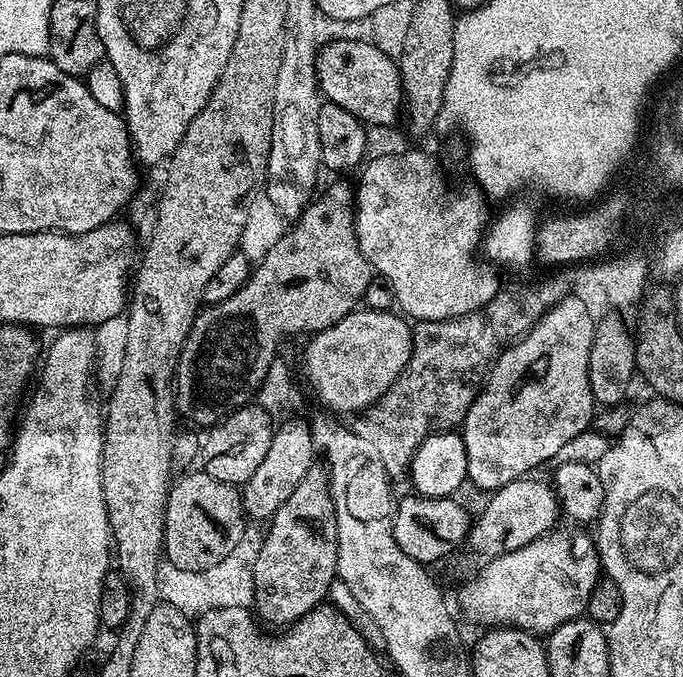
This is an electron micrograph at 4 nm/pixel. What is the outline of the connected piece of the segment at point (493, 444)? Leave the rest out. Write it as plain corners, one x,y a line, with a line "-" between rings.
565,294
545,311
528,333
496,357
481,389
466,414
462,435
466,448
467,483
491,494
497,488
527,477
531,468
555,461
558,450
570,438
589,431
594,401
587,378
587,363
596,324
579,299

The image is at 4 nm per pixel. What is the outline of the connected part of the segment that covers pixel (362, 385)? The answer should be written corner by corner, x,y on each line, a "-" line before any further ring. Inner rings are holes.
353,310
338,322
334,322
334,326
315,333
311,340
312,344
304,348
304,376
312,383
313,394
332,414
341,414
340,412
359,414
377,400
381,400
402,374
412,353
412,330
409,321
392,310
387,312

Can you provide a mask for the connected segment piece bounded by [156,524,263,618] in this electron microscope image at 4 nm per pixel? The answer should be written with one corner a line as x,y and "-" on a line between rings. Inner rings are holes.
256,524
245,527
243,537
238,540
234,549
222,558
221,562
204,571
186,571
167,560
162,560
158,568
156,583
157,597
163,602
180,610
189,618
195,618
212,609
227,607
248,608
253,600
253,570
261,549
263,531

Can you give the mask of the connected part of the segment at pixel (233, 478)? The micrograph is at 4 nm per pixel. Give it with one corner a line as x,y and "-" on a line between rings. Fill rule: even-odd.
249,402
236,412
231,412
218,424
207,429
208,436
198,448
198,460
201,460
202,471
210,474
210,478
218,478
218,482
242,486
258,470
262,458
266,458
266,450
270,450
270,442
274,431
273,417
259,403

